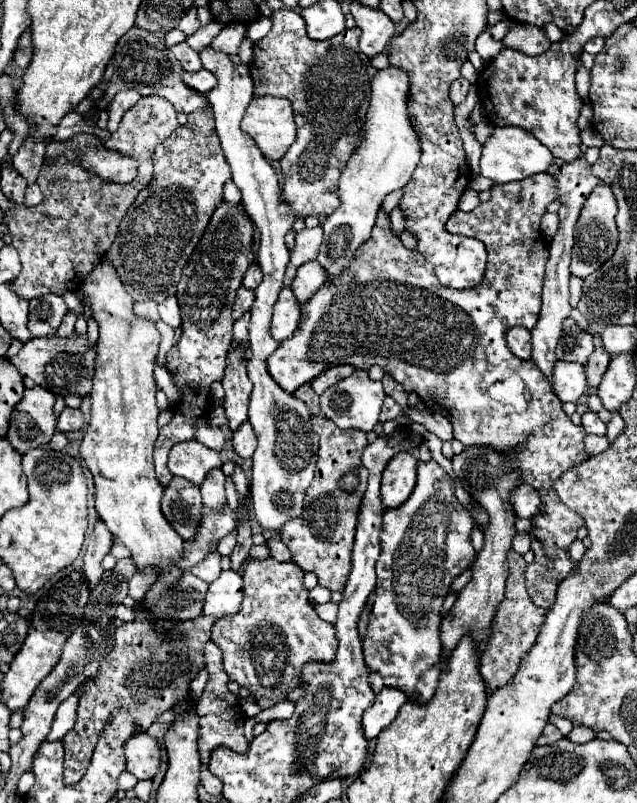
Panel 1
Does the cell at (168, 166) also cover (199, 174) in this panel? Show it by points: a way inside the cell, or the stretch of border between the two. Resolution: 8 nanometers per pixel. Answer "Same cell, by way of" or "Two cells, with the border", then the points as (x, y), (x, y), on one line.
Same cell, by way of (184, 177)

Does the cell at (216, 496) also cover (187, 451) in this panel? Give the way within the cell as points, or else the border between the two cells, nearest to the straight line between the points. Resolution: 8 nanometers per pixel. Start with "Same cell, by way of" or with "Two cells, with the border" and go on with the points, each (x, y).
Two cells, with the border (199, 487), (202, 485), (202, 482), (204, 482), (206, 476), (212, 470), (222, 469)

